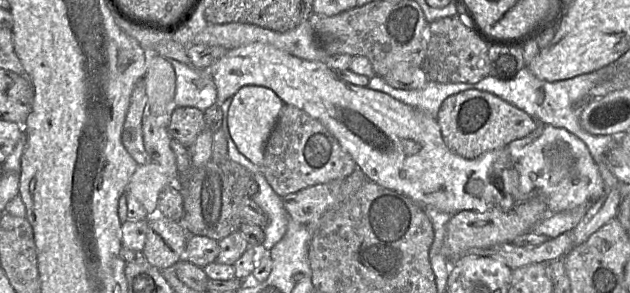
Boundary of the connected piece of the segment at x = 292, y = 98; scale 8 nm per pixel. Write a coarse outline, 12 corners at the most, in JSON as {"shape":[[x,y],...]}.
{"shape":[[268,44],[210,71],[216,104],[271,89],[368,180],[449,216],[493,205],[494,164],[436,117]]}

